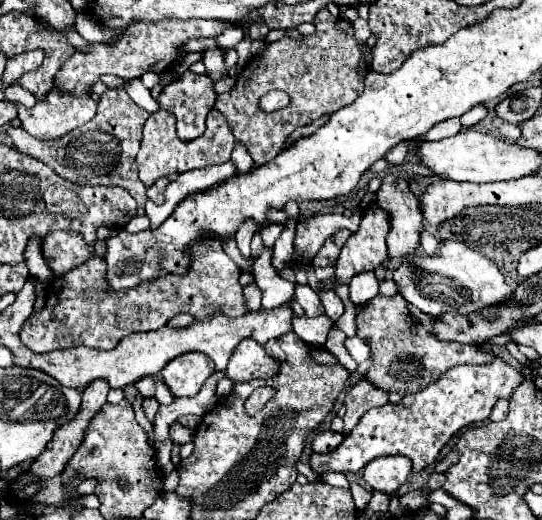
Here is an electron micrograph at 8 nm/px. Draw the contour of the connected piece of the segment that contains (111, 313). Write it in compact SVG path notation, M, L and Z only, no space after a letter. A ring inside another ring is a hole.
M219 240L199 242L193 248L193 264L187 276L165 276L153 282L141 284L133 290L109 292L105 280L105 260L91 258L79 268L67 272L63 278L55 278L47 286L45 306L35 310L23 324L21 340L33 352L51 352L57 348L71 346L89 346L99 350L111 350L119 344L121 338L143 332L163 328L173 316L187 312L195 316L195 320L207 320L207 316L215 316L221 312L223 316L243 316L247 312L243 300L243 288L237 278L237 264L225 254Z

